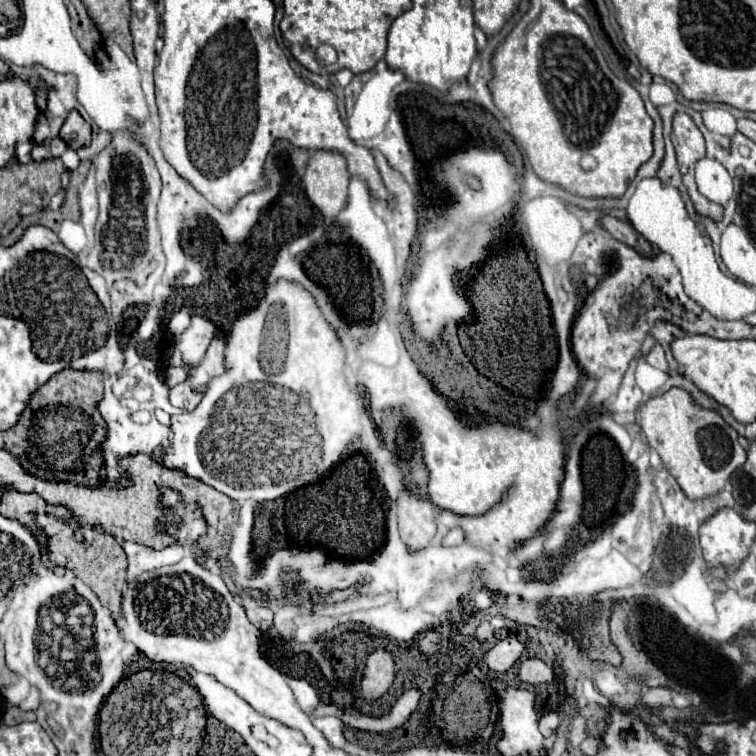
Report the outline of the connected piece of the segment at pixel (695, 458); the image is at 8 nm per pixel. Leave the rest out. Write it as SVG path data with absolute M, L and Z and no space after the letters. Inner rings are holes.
M671 388L665 394L647 400L639 408L639 426L641 426L641 432L647 440L647 444L661 456L663 464L677 478L683 492L693 500L719 492L725 486L725 482L729 480L731 472L747 460L745 450L739 444L739 434L715 410L707 410L707 408L699 406L693 400L693 396L683 388Z

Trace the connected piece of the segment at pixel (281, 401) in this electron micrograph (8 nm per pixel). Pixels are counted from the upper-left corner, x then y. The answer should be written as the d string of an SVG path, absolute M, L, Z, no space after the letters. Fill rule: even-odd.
M279 278L267 286L259 306L233 322L225 350L225 374L207 384L207 390L193 412L181 412L171 418L173 442L161 454L159 462L169 470L179 470L201 480L239 502L249 498L259 502L275 500L293 492L293 488L301 488L301 484L313 484L313 480L317 480L325 468L333 468L333 464L337 464L345 452L361 448L361 452L369 454L383 444L379 430L365 408L361 392L347 384L343 364L345 346L341 344L339 332L325 320L313 294L299 282ZM271 306L279 306L279 318L283 318L285 324L283 344L287 344L287 352L283 350L283 356L267 356L265 348L265 320Z

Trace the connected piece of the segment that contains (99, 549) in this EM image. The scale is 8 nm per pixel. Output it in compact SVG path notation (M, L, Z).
M37 518L37 524L45 528L45 534L49 538L49 560L53 564L65 566L75 574L81 574L81 580L101 598L101 602L113 612L119 614L121 606L121 592L125 586L125 570L127 570L127 558L121 548L121 544L111 538L111 534L105 534L103 530L95 530L91 526L85 526L85 540L75 540L75 526L69 522L57 520L57 518Z

